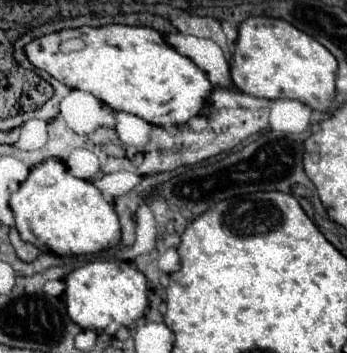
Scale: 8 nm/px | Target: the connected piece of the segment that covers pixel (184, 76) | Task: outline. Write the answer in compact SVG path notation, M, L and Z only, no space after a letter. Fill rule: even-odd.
M104 25L62 29L34 39L24 47L28 61L50 73L60 83L88 91L114 111L126 111L146 119L150 125L172 127L186 123L206 107L212 85L204 71L200 71L188 57L170 47L164 37L150 27L132 25ZM70 37L82 37L86 43L82 51L62 53L58 45Z

